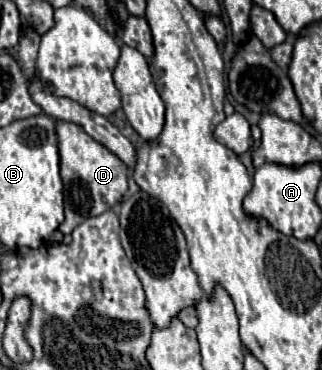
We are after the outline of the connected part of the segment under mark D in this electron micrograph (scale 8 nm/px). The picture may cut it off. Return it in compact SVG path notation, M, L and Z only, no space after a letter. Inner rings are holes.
M55 120L55 134L59 142L59 166L63 180L63 200L65 200L65 220L59 232L71 234L85 218L103 214L113 208L121 196L127 192L127 166L111 152L93 140L85 130L73 122Z

